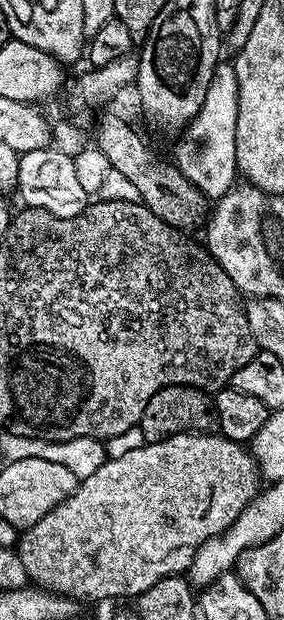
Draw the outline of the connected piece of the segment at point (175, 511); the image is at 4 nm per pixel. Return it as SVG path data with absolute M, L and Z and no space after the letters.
M204 432L202 434L174 434L168 438L162 438L160 442L144 441L142 445L143 446L135 446L132 448L132 450L127 450L124 452L124 454L117 455L116 458L115 455L108 457L107 462L105 464L101 464L101 468L97 468L97 472L93 472L93 476L82 479L78 488L75 489L74 492L70 494L70 496L67 497L64 502L57 504L57 508L53 508L53 512L49 512L43 516L41 520L37 522L37 524L26 527L26 529L20 533L17 549L19 551L19 555L21 556L21 564L25 564L25 572L27 573L28 579L30 579L30 581L34 583L36 587L44 588L55 594L62 594L72 600L80 600L79 598L138 599L139 595L144 594L144 592L146 592L149 588L153 588L153 584L157 584L157 580L186 575L188 571L190 571L191 565L193 564L193 556L197 556L197 550L201 548L201 544L205 544L210 538L215 538L218 534L222 534L227 527L233 524L233 520L237 520L237 516L241 516L243 509L249 505L249 503L251 503L256 494L260 493L261 485L259 486L259 482L261 483L261 475L259 473L259 465L257 465L255 462L255 457L251 455L250 449L248 449L244 443L234 442L228 438L224 438L223 435L218 432Z

